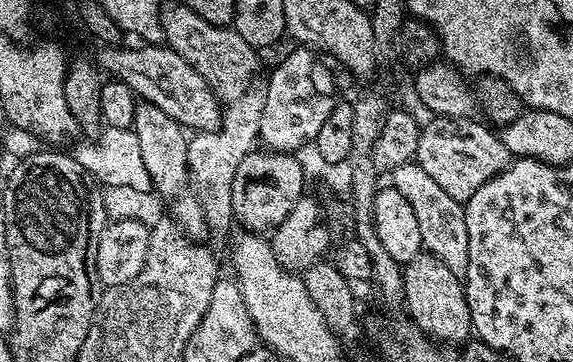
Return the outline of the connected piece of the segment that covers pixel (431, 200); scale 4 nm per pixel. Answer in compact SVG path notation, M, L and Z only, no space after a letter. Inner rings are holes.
M416 161L393 168L391 178L393 178L391 186L399 189L399 193L403 193L407 201L411 201L411 209L419 221L422 248L439 261L443 261L443 265L447 265L451 273L464 277L467 273L469 250L467 249L467 221L462 203L451 197Z

